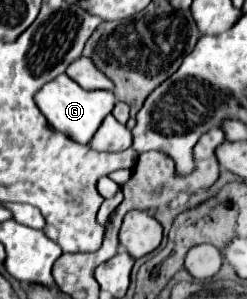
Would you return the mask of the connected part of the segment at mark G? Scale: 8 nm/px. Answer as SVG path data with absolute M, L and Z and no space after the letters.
M58 76L52 82L48 82L38 94L36 94L36 104L40 106L40 110L44 112L46 120L62 134L66 134L68 138L72 138L78 144L88 144L90 138L94 136L94 132L98 130L98 126L102 124L102 120L114 110L116 106L116 98L114 92L110 90L84 90L80 88L70 76Z

